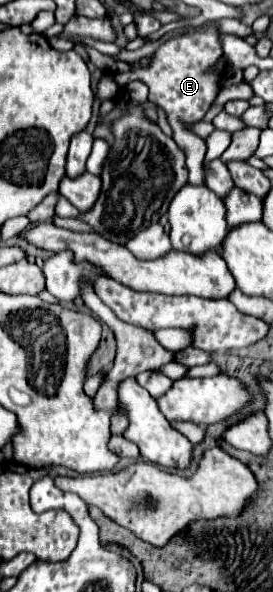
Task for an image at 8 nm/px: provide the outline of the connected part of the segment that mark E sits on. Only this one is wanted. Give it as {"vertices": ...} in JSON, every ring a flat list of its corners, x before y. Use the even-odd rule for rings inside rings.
{"vertices":[[211,27,205,31,195,31,195,33,187,33,181,35,177,39,171,39,167,43,163,43,157,51,155,57,151,61,151,65,147,69,139,69,139,71,127,71,127,73,117,73,117,83,119,85,127,85,135,79,147,83,149,87,149,101,157,103,159,107,165,109,167,117,169,117,169,125,173,129,173,139,175,143,183,149,186,156,186,165,189,169,189,183,191,185,205,185,205,171,203,171,203,157,206,153,206,142,193,135,191,131,185,129,187,123,195,123,201,121,203,115,207,113,207,109,211,107,213,99,219,93,219,77,217,75,209,75,207,69,211,65,215,65,215,61,223,55,221,51,221,43,219,43,219,29]]}

